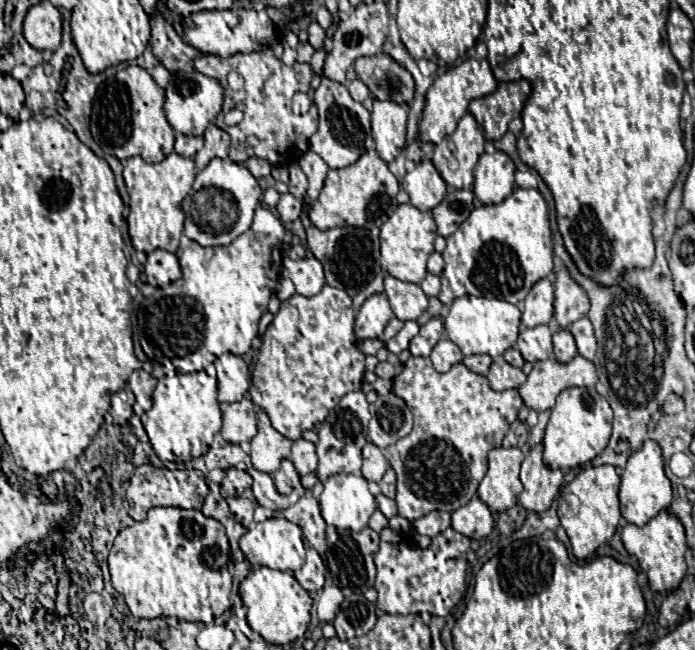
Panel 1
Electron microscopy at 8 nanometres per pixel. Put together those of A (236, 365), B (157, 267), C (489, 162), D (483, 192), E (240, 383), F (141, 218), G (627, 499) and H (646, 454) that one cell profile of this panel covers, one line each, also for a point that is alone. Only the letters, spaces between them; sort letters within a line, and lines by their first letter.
A E
B
C D
F
G H

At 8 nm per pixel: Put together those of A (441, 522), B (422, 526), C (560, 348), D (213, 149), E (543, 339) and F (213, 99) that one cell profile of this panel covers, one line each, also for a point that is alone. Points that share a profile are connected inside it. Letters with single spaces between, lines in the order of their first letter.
A B
C
D
E
F

